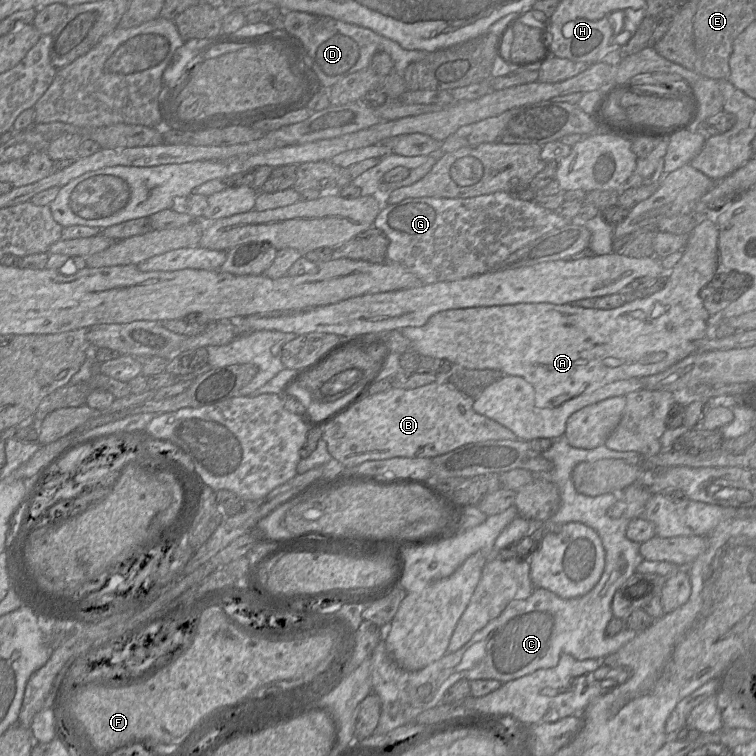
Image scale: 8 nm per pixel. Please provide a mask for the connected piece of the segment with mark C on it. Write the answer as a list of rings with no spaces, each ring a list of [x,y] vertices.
[[[562,435],[558,438],[553,438],[551,440],[552,440],[551,447],[548,450],[543,451],[541,455],[545,457],[547,460],[549,460],[550,462],[552,462],[552,464],[554,465],[554,468],[548,476],[543,476],[543,477],[548,477],[556,485],[559,491],[559,494],[560,494],[561,504],[557,512],[547,522],[543,524],[546,525],[547,530],[548,530],[551,527],[561,527],[562,525],[569,523],[569,522],[580,522],[594,529],[599,535],[604,551],[605,551],[605,568],[604,568],[604,571],[602,573],[600,580],[594,586],[594,588],[590,590],[587,594],[581,597],[569,598],[569,599],[562,598],[558,596],[557,594],[553,593],[552,591],[545,589],[545,588],[535,588],[531,596],[528,597],[527,599],[511,601],[498,617],[491,620],[485,627],[483,627],[482,629],[474,633],[472,638],[459,650],[457,650],[454,653],[444,655],[441,659],[429,664],[428,666],[418,671],[407,671],[405,669],[402,669],[389,656],[387,649],[386,649],[385,640],[386,640],[388,633],[390,632],[390,623],[384,626],[381,626],[380,627],[381,628],[381,641],[378,643],[378,645],[376,646],[376,648],[374,649],[372,653],[372,692],[377,694],[381,700],[381,715],[380,715],[377,727],[373,735],[386,734],[400,726],[403,726],[410,722],[414,722],[416,717],[420,713],[439,705],[442,702],[443,696],[446,693],[446,691],[460,679],[467,679],[469,681],[477,680],[477,679],[494,679],[497,681],[500,681],[501,683],[506,683],[506,682],[518,679],[520,677],[523,677],[525,675],[531,674],[539,669],[547,669],[547,668],[555,667],[558,664],[560,657],[563,654],[571,655],[577,660],[605,658],[606,656],[617,652],[621,647],[623,647],[625,644],[631,641],[638,634],[638,632],[627,628],[624,622],[624,628],[618,634],[612,637],[608,637],[606,635],[606,627],[608,623],[610,622],[610,620],[614,617],[612,610],[611,610],[611,604],[612,604],[612,600],[613,600],[613,596],[615,592],[629,577],[631,577],[637,571],[638,565],[642,563],[642,561],[644,560],[644,558],[642,557],[640,553],[640,544],[629,540],[626,536],[626,530],[631,520],[626,519],[626,518],[611,518],[607,514],[608,509],[617,502],[618,493],[607,493],[607,494],[602,494],[602,495],[594,496],[594,497],[580,494],[576,491],[574,487],[571,473],[572,473],[573,468],[581,462],[594,462],[594,461],[601,460],[601,459],[624,459],[629,463],[642,463],[643,461],[642,455],[636,451],[620,452],[620,451],[611,450],[606,445],[598,446],[594,449],[575,448],[568,443],[565,435]]]

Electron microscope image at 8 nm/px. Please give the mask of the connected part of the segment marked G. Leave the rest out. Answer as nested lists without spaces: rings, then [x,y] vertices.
[[[507,192],[466,199],[421,197],[407,198],[396,204],[385,203],[374,222],[389,240],[386,261],[402,265],[416,275],[424,284],[456,281],[470,276],[499,269],[515,251],[542,237],[554,229],[570,223],[554,211],[535,201],[524,201]]]

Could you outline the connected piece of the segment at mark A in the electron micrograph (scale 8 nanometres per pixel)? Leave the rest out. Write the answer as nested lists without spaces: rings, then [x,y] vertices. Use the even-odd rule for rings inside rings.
[[[702,217],[694,230],[688,235],[684,253],[676,265],[666,273],[666,284],[662,290],[648,297],[627,302],[624,305],[609,309],[594,309],[578,307],[571,304],[557,305],[552,303],[519,303],[514,305],[473,307],[463,309],[452,309],[439,312],[433,315],[422,327],[405,327],[401,333],[412,343],[412,349],[423,356],[430,356],[445,359],[451,362],[454,367],[468,369],[492,369],[501,372],[503,375],[519,376],[536,392],[536,401],[539,407],[553,408],[564,402],[578,397],[584,393],[594,391],[606,384],[617,380],[629,378],[643,378],[660,373],[675,363],[681,361],[690,354],[698,351],[698,341],[710,334],[711,315],[704,307],[704,301],[699,292],[708,286],[718,271],[718,238],[719,229],[713,217]]]

